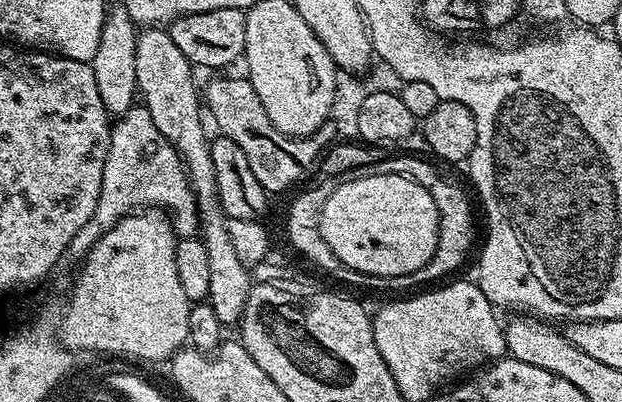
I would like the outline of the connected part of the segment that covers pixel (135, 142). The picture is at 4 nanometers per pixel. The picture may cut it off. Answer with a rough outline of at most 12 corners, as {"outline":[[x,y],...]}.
{"outline":[[149,116],[109,132],[95,213],[69,243],[84,257],[142,209],[198,234],[197,200],[177,151]]}

